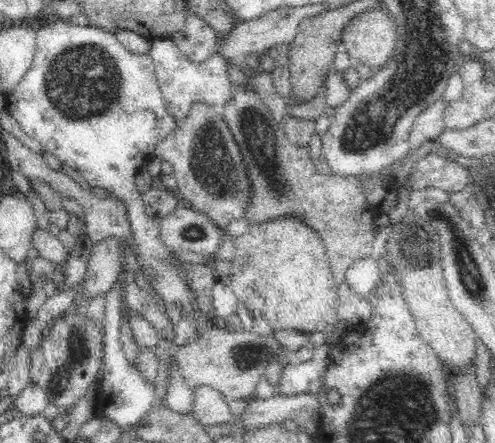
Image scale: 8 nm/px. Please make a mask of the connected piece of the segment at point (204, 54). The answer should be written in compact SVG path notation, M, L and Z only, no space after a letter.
M196 17L188 19L183 30L171 40L183 56L196 64L205 62L219 47L215 30Z

